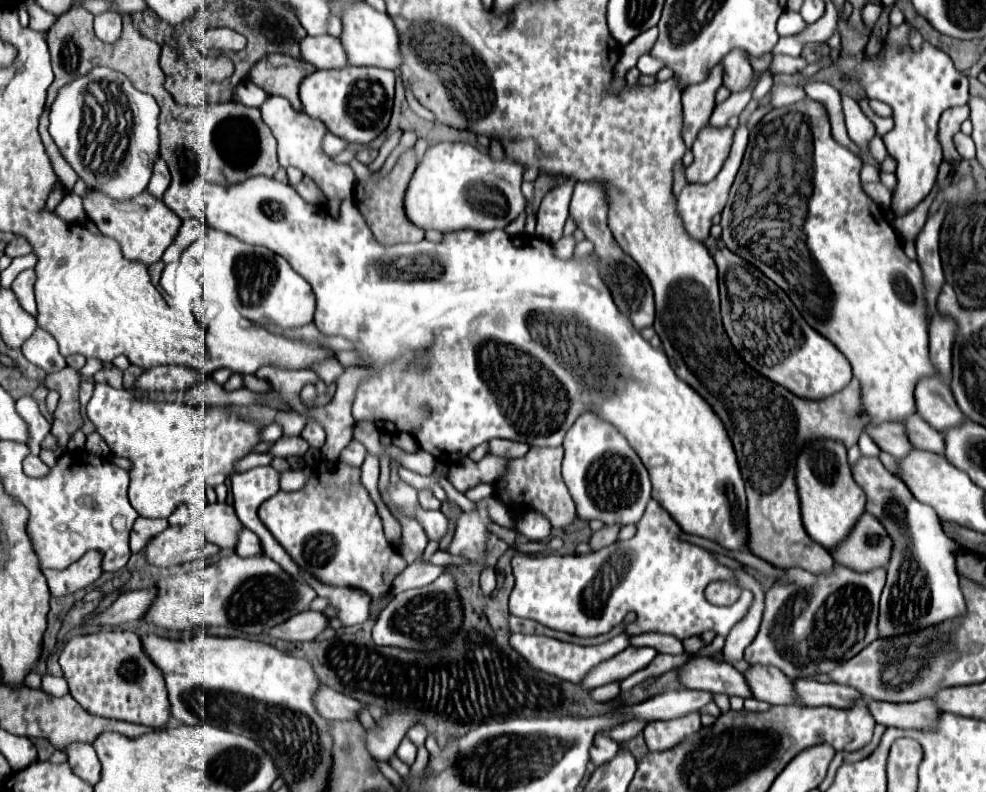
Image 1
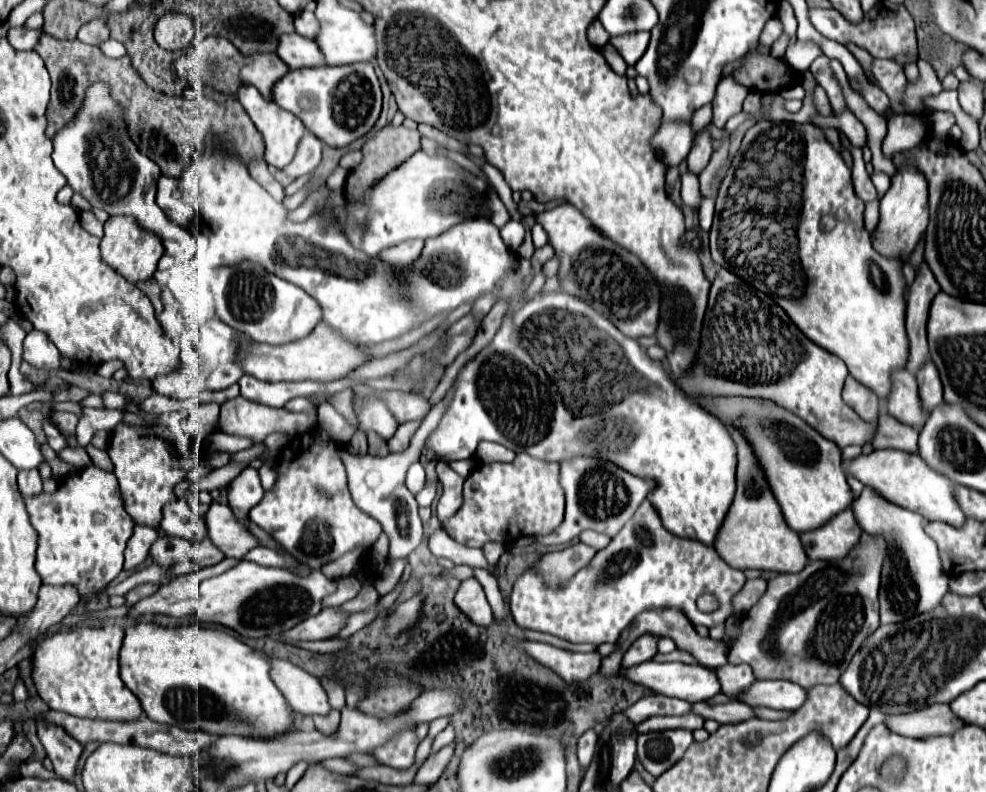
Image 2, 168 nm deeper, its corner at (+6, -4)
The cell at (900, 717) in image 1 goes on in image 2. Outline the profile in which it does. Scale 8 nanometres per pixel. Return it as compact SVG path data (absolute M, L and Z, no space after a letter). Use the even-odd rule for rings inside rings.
M931 704L919 712L903 716L885 716L885 724L893 732L909 738L949 736L961 726L965 726L965 722L953 714L949 704Z

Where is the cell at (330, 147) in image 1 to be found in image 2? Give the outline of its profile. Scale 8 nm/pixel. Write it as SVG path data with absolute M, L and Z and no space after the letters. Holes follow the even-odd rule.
M305 132L305 136L301 138L301 144L297 148L297 154L295 154L293 162L289 164L287 172L293 178L311 174L321 162L321 148L323 148L323 142L317 136L313 136L311 132Z

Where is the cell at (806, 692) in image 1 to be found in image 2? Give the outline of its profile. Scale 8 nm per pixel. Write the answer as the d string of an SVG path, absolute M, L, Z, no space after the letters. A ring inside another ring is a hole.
M763 680L753 684L749 692L737 696L737 700L749 706L765 706L775 710L791 710L795 712L807 698L807 692L793 682L787 680Z

